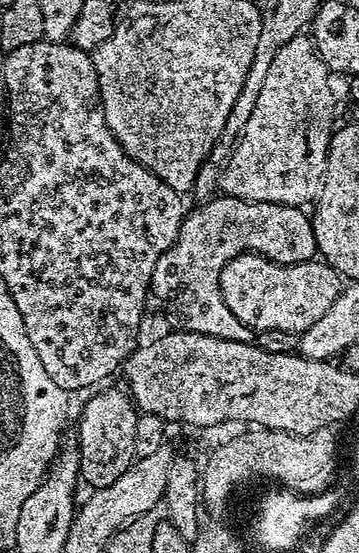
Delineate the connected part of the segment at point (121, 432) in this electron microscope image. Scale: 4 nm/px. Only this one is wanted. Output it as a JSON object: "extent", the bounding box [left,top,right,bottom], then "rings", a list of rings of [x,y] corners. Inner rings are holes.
{"extent":[78,389,139,488],"rings":[[[125,389],[102,390],[91,393],[86,407],[82,410],[82,419],[78,422],[78,468],[80,478],[90,488],[110,485],[135,462],[134,441],[136,440],[136,420],[139,411],[134,399]]]}

